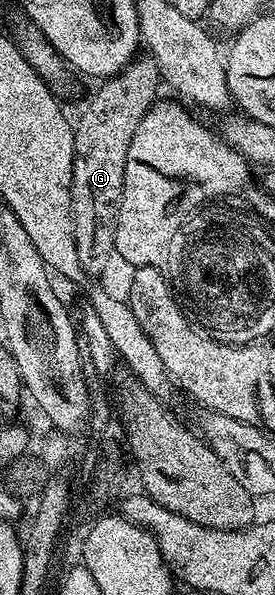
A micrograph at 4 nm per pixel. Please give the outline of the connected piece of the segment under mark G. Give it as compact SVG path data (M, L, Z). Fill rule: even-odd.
M138 55L129 62L127 68L121 70L116 77L111 77L100 82L101 85L97 89L97 94L89 101L89 106L81 113L81 118L76 119L75 128L73 130L74 135L74 167L71 168L71 209L70 217L74 224L74 239L76 254L79 257L79 267L90 278L97 279L101 272L109 265L109 260L114 260L115 250L113 244L115 243L115 227L117 226L117 208L121 205L121 196L123 195L123 175L125 174L125 168L127 167L127 147L131 147L131 139L135 135L135 131L139 127L139 123L143 119L143 115L152 105L158 100L159 94L157 94L157 88L162 88L163 82L159 67L156 65L156 59L150 55Z

